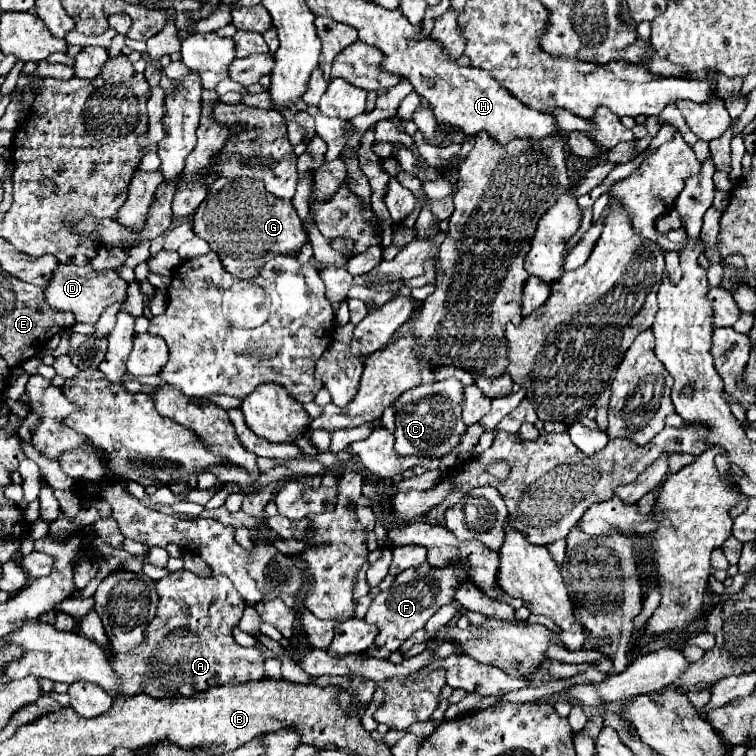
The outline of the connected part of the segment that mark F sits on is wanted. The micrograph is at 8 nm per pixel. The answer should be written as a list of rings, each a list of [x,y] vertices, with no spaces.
[[[421,563],[417,569],[407,569],[399,573],[393,585],[387,591],[381,591],[369,605],[365,619],[369,623],[379,625],[379,635],[375,643],[367,649],[373,657],[387,657],[389,653],[397,651],[411,633],[425,627],[425,623],[435,615],[435,611],[451,601],[455,601],[455,587],[461,587],[467,579],[467,563],[453,563],[451,567],[431,567],[429,563]]]

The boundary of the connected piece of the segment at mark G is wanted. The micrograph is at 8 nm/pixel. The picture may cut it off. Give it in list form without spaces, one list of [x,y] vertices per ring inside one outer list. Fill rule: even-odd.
[[[217,177],[193,215],[193,231],[209,243],[221,257],[225,269],[239,279],[253,279],[269,257],[299,253],[301,245],[307,241],[293,203],[267,193],[263,181],[257,179],[247,183],[247,179],[229,181]]]

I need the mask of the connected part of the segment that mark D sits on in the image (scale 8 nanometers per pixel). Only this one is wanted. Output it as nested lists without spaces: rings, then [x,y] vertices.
[[[59,263],[59,267],[55,269],[55,275],[49,279],[49,283],[45,285],[45,301],[55,309],[55,311],[71,311],[75,315],[75,319],[79,323],[97,323],[97,319],[101,317],[101,313],[115,301],[123,301],[127,297],[125,293],[127,283],[115,273],[115,271],[95,271],[89,263],[79,267],[79,265],[63,265]]]

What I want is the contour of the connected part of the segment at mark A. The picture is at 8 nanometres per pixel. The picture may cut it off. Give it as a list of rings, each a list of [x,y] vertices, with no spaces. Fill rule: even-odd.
[[[175,571],[157,581],[159,607],[155,619],[145,627],[145,639],[139,647],[115,655],[113,667],[123,679],[125,695],[147,693],[155,699],[175,695],[195,695],[215,685],[239,685],[263,679],[263,661],[259,649],[241,647],[233,639],[233,627],[239,623],[245,601],[227,577],[197,577],[191,571]]]

